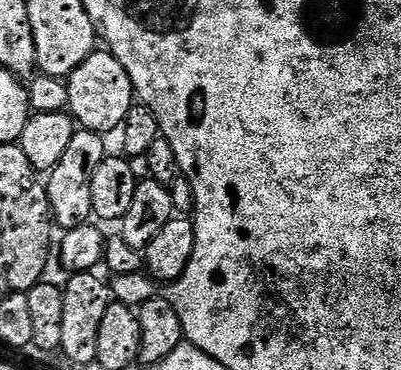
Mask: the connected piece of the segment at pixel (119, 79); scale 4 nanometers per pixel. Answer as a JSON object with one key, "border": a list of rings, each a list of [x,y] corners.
{"border":[[[95,50],[67,78],[68,111],[84,131],[116,133],[124,125],[127,114],[135,107],[133,83],[127,70],[108,50]]]}

